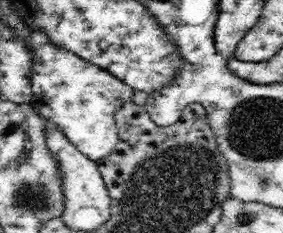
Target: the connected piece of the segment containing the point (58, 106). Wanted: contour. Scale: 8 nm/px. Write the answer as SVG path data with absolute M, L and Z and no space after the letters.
M40 29L31 32L33 46L31 105L44 119L54 120L66 138L82 154L98 161L110 154L118 142L116 111L130 101L134 88L73 52L56 46Z

